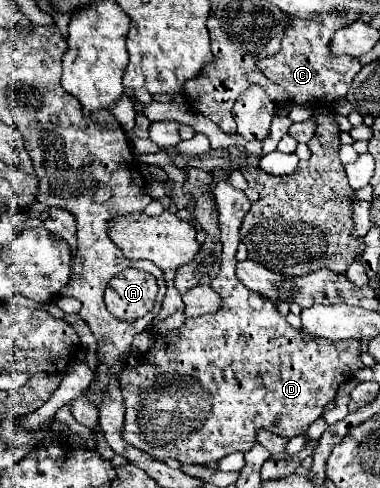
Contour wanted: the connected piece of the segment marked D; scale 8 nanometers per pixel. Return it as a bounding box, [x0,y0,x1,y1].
[122,180,364,470]

